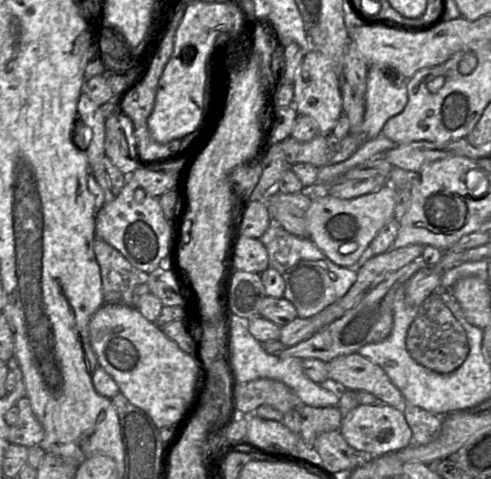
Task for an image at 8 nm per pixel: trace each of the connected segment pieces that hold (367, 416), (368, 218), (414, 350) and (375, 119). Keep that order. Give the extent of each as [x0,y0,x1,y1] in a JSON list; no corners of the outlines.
[[339,402,414,457],[306,184,397,268],[406,295,469,374],[363,66,408,140]]

